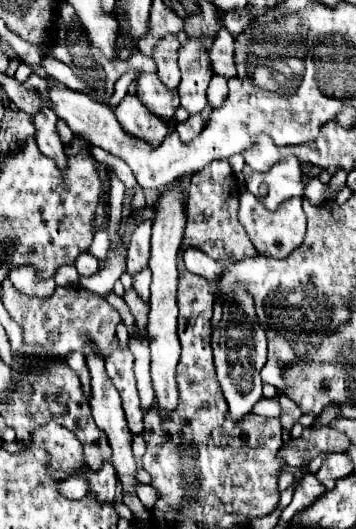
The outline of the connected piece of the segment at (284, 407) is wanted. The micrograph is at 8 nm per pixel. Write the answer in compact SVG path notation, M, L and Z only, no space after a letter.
M285 394L279 396L279 404L281 404L281 416L279 416L279 420L281 420L281 424L283 424L283 430L291 430L291 426L301 418L301 410L299 410L297 404L295 404L291 398L287 398Z

